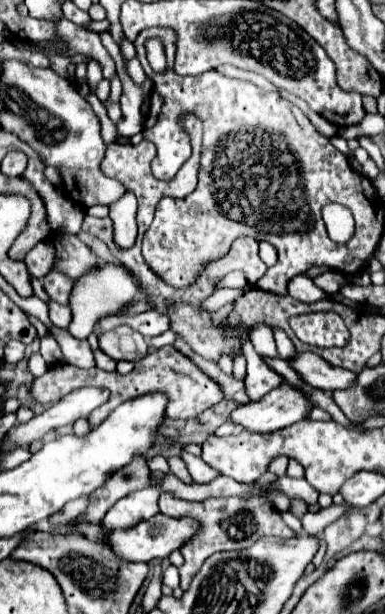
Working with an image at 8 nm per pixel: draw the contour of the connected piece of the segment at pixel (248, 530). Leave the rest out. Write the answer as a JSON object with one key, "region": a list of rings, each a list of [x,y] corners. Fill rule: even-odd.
{"region":[[[161,495],[159,497],[159,511],[169,517],[197,517],[201,521],[201,533],[189,541],[189,545],[181,547],[181,555],[185,557],[185,565],[179,569],[181,575],[181,589],[189,589],[189,577],[193,577],[205,559],[217,551],[233,551],[233,549],[247,549],[257,541],[257,531],[259,537],[273,535],[281,539],[291,539],[295,533],[283,523],[281,515],[273,509],[273,503],[267,499],[247,499],[247,501],[237,501],[235,497],[229,499],[209,499],[201,503],[191,503],[191,501],[177,501],[175,497]]]}

